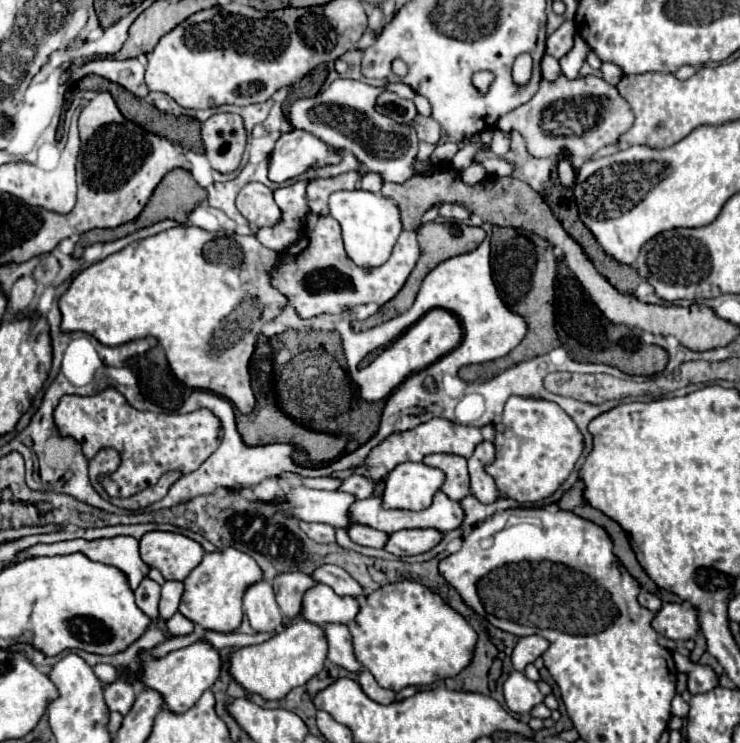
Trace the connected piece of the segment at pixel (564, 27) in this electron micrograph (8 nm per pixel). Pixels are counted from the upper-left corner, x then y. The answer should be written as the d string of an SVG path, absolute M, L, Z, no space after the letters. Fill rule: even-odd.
M566 19L548 39L546 39L546 53L560 59L562 55L566 55L570 49L572 49L572 43L574 43L574 31L576 31L576 25Z

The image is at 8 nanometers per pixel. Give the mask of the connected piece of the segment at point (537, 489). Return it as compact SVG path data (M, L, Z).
M512 395L506 401L502 423L496 425L496 457L486 465L502 497L518 503L534 503L550 497L570 475L582 455L584 441L576 423L556 403L534 397Z

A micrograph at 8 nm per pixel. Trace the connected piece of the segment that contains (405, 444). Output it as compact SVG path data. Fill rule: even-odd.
M434 417L426 423L420 423L418 427L410 429L410 431L402 431L402 433L394 433L390 435L390 439L384 439L382 443L378 443L378 447L374 447L374 451L370 451L370 459L366 459L366 463L362 465L362 475L374 481L386 479L388 473L404 463L404 461L422 461L426 455L430 453L454 453L454 455L462 455L462 457L470 457L474 447L482 441L480 429L478 427L468 427L468 425L458 425L452 423L448 419L442 417Z

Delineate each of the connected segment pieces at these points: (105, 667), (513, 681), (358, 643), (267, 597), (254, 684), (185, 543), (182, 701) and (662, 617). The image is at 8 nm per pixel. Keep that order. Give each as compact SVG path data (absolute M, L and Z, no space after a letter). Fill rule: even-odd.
M102 663L102 665L96 665L94 667L94 673L100 681L104 683L112 683L116 681L116 667L114 665L108 665L108 663Z
M512 671L504 683L506 705L514 713L530 713L530 709L542 703L544 695L538 691L536 683L530 681L524 673Z
M412 581L392 583L370 593L362 603L356 619L348 625L348 629L352 633L354 655L358 663L376 677L380 687L394 691L400 691L408 685L416 685L416 687L430 685L436 679L456 675L470 663L476 645L476 631L468 625L468 621L462 615L458 615L452 607L448 607L440 599L440 595Z
M266 579L256 581L244 593L244 613L254 631L278 631L282 627L282 613L274 597L274 589Z
M294 619L284 627L282 633L276 633L270 641L232 649L232 653L228 655L228 673L250 695L260 695L266 701L282 699L294 687L306 685L308 679L322 671L326 649L328 647L322 627L304 619Z
M150 531L140 539L140 559L156 567L166 581L184 581L202 555L200 543L182 533Z
M196 643L178 651L170 651L164 657L152 657L150 651L140 651L134 681L144 689L158 691L164 699L164 707L180 715L182 711L188 711L200 699L200 695L214 685L220 673L220 663L220 655L208 643Z
M664 603L662 609L652 619L652 627L656 633L672 639L686 641L694 639L698 633L698 619L694 609L686 609L678 603Z

